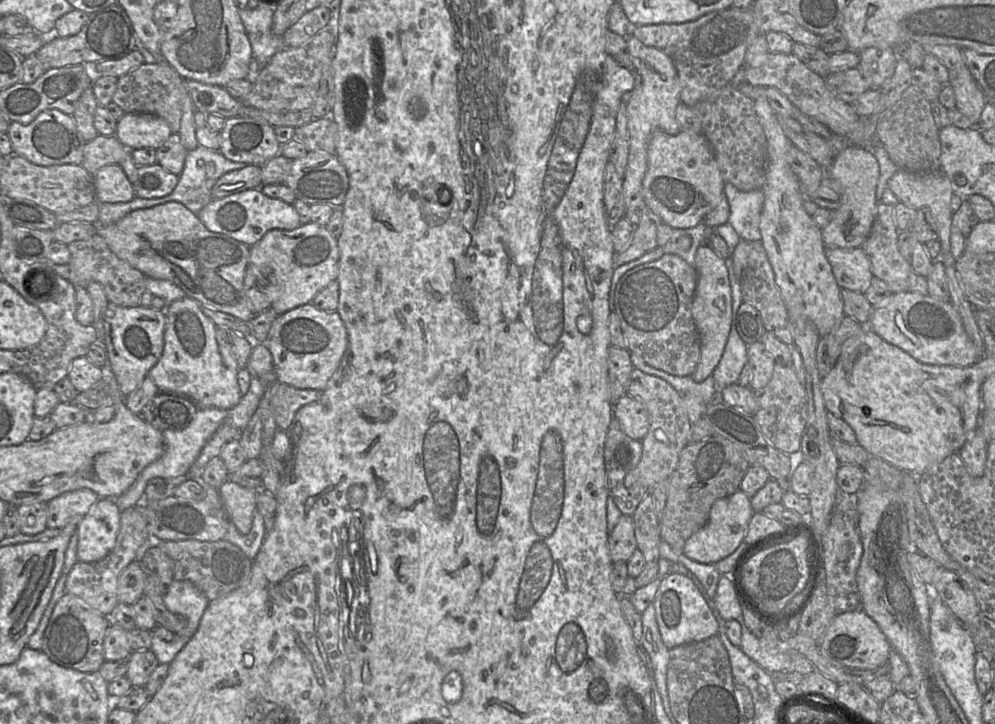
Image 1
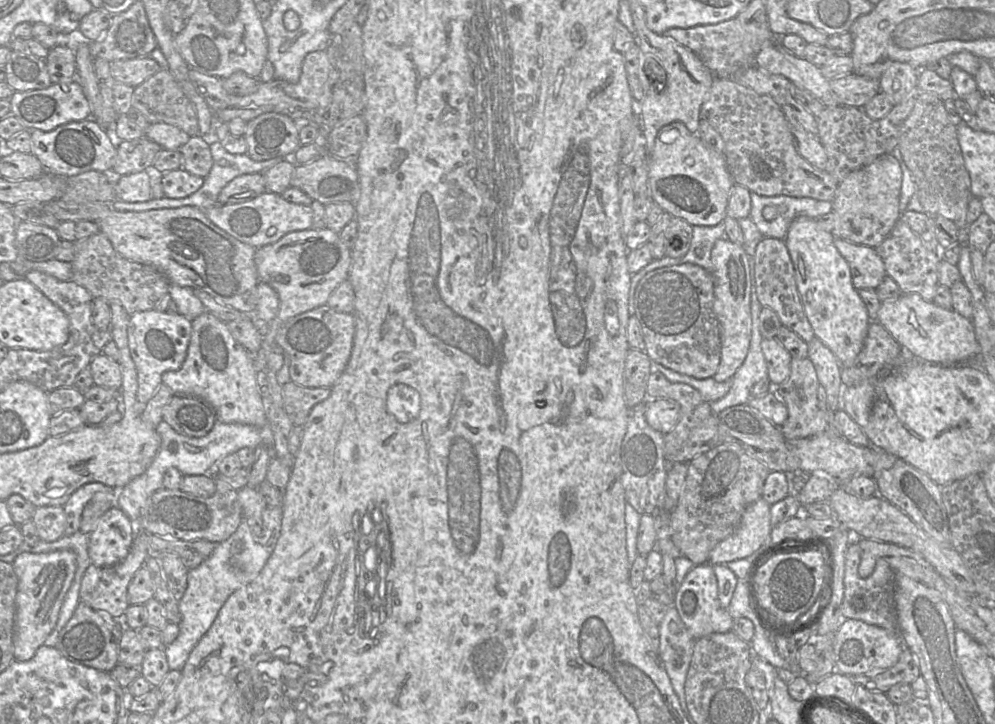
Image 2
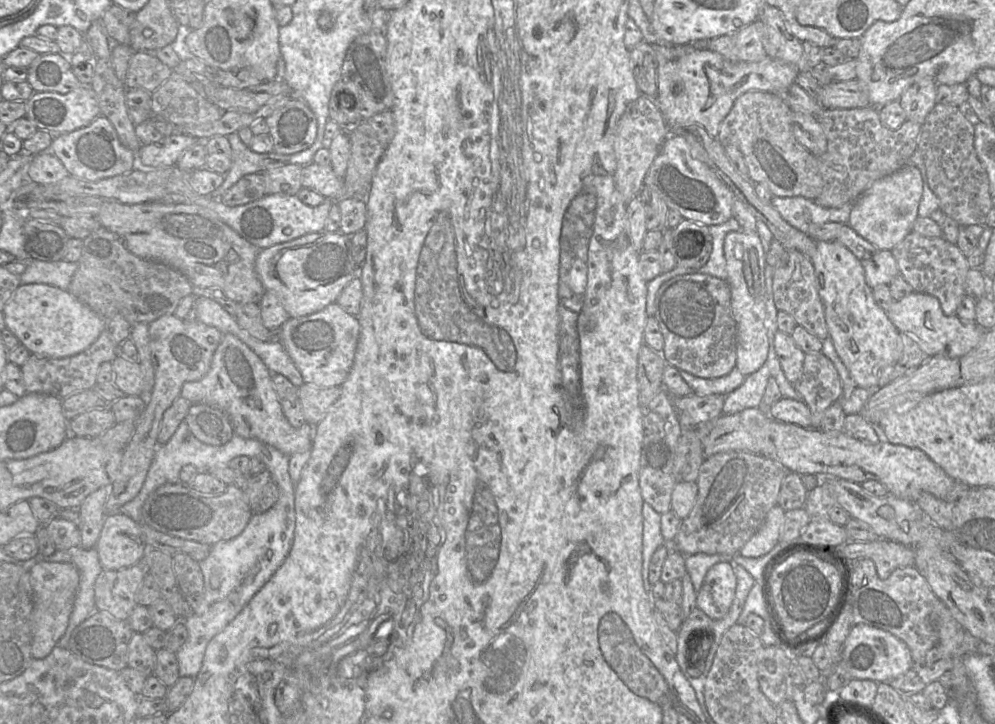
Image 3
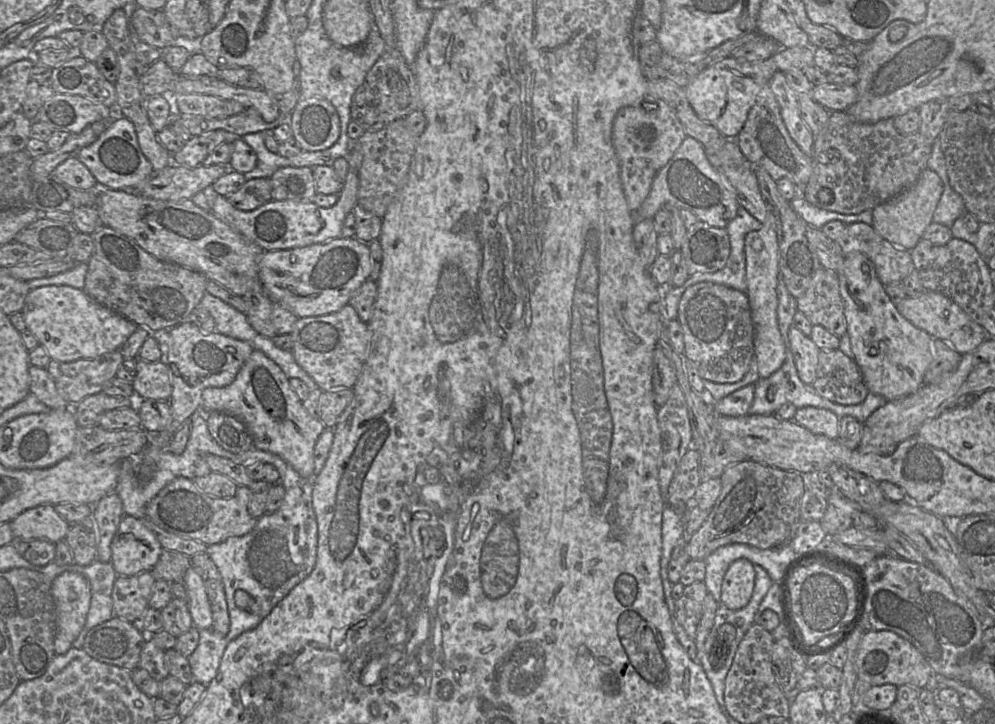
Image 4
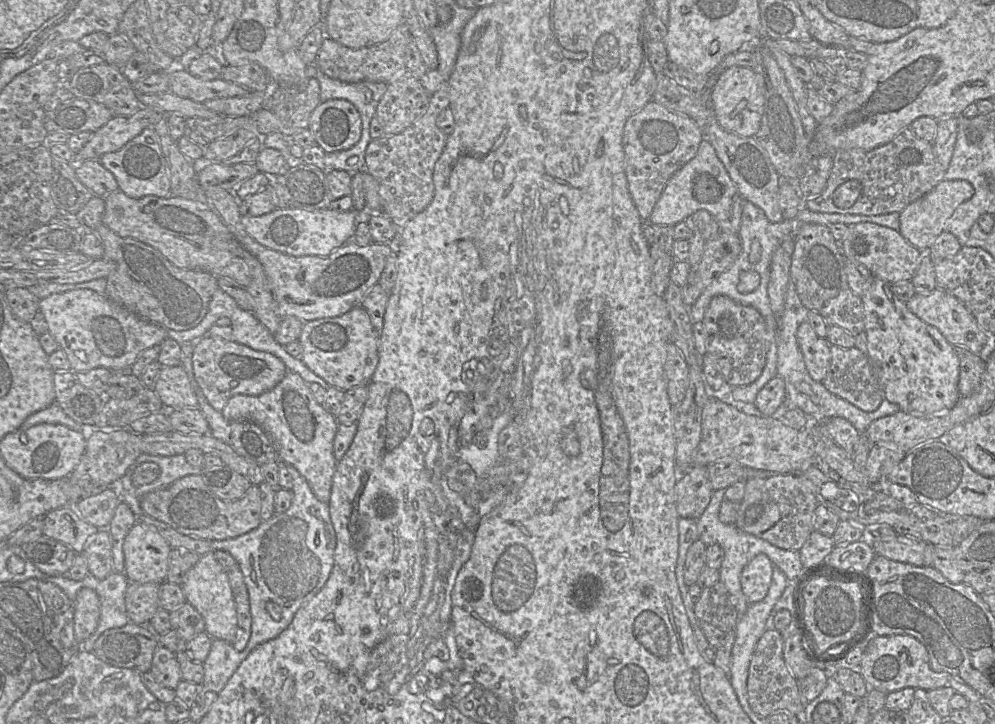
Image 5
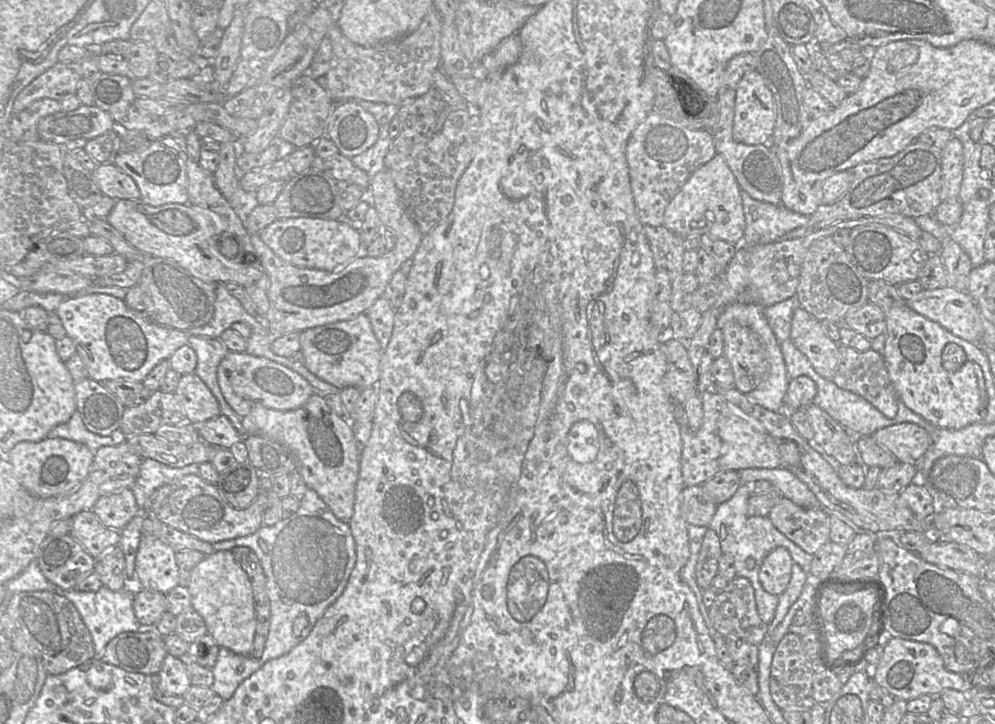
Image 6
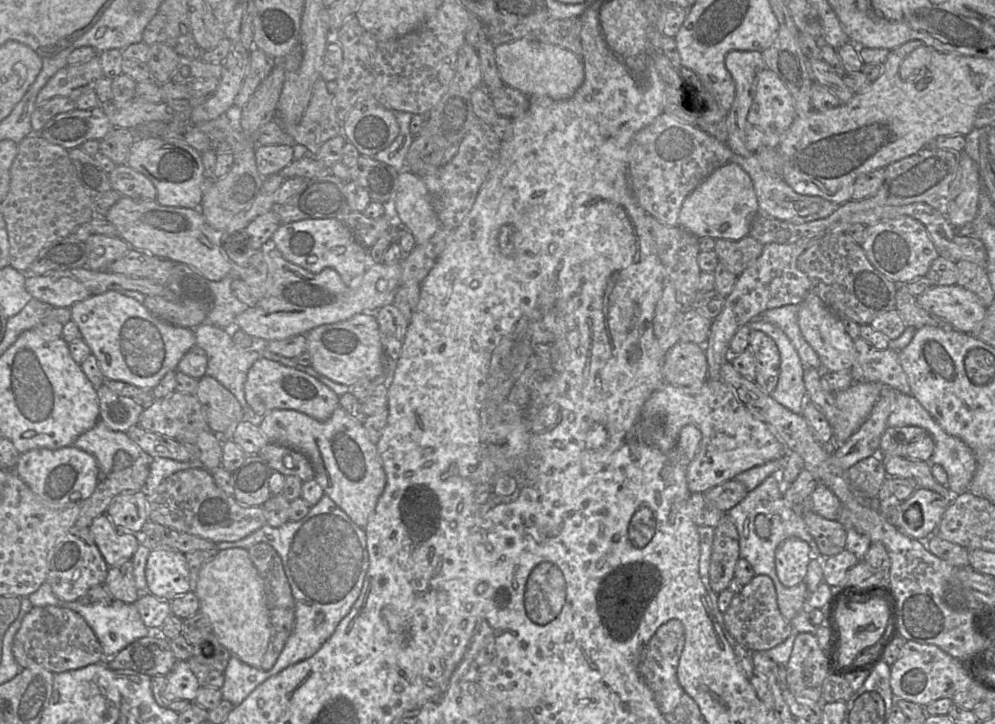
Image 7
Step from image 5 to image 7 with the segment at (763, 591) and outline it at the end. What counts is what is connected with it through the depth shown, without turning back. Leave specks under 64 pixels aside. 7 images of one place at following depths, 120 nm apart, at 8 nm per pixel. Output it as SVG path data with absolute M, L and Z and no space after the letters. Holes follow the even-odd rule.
M794 537L784 540L775 553L775 570L780 583L786 587L803 583L811 560L807 542Z

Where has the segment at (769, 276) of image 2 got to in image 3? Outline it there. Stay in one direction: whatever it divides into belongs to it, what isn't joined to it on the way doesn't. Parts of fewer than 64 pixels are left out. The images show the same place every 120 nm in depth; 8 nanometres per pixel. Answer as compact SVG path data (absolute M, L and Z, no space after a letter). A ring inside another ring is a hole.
M797 250L788 252L787 262L773 269L772 293L778 311L791 315L796 320L797 325L820 340L829 338L824 305L819 295L818 278L814 266L807 256Z

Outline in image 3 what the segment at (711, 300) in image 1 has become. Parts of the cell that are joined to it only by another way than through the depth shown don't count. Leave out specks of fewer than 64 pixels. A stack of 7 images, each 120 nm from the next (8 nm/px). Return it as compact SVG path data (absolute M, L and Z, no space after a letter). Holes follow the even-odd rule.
M731 232L723 244L726 260L727 283L731 290L731 310L737 327L736 366L744 376L756 372L765 363L769 342L766 318L765 267L766 253L757 232ZM743 249L747 253L743 254Z

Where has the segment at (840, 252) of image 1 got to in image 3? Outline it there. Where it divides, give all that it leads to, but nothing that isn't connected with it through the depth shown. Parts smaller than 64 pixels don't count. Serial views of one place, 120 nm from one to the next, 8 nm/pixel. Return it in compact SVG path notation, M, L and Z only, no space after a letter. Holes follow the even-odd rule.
M844 224L837 241L860 260L865 271L866 283L872 289L880 285L889 286L899 275L899 268L891 251L877 248L849 225Z

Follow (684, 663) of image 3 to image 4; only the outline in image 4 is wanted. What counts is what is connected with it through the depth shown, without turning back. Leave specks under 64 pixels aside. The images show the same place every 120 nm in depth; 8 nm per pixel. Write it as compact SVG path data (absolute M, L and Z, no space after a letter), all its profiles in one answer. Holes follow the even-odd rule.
M755 565L755 570L755 586L752 598L749 603L737 611L728 610L727 608L719 605L717 611L715 612L713 625L709 630L709 634L705 639L703 647L699 649L697 648L696 652L696 661L704 669L709 681L712 684L716 698L722 707L725 678L732 665L737 648L749 628L756 623L755 616L759 611L760 603L773 584L771 578L763 568Z

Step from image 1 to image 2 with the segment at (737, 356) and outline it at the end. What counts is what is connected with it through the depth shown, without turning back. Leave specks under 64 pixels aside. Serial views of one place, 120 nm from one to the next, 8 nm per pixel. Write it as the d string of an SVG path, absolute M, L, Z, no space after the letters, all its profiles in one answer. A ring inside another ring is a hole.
M759 318L752 320L752 335L748 354L731 378L731 388L722 398L712 402L712 413L747 404L752 397L752 387L761 379L767 378L768 367L761 349L762 336L759 331Z

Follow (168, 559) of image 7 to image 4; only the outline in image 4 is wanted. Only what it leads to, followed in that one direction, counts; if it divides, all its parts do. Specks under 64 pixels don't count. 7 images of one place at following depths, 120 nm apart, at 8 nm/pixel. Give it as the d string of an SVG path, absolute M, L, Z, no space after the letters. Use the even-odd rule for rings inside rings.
M125 514L111 543L110 563L119 576L133 576L152 571L163 550L141 519Z

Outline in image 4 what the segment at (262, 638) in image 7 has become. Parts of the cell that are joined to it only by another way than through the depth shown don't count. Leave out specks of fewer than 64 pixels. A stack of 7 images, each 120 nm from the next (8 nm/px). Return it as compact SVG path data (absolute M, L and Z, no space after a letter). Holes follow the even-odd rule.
M189 567L182 582L193 627L211 629L213 624L212 607L204 580L195 568Z

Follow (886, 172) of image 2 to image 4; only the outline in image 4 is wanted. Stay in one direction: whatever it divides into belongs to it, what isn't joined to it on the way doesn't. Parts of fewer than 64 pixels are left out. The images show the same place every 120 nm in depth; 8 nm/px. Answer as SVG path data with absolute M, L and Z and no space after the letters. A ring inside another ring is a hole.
M925 169L916 183L871 210L872 227L885 240L895 246L912 250L920 240L926 229L933 223L933 214L945 190L945 185L934 171Z

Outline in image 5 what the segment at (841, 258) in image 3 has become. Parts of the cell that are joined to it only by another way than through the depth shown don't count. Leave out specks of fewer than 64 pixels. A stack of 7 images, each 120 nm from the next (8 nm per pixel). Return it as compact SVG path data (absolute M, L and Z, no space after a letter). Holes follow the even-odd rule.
M874 277L870 288L861 296L865 312L865 330L867 340L866 353L869 355L884 397L897 404L901 410L917 415L934 415L950 410L961 396L958 388L959 357L954 346L942 333L913 314L892 292L891 284Z

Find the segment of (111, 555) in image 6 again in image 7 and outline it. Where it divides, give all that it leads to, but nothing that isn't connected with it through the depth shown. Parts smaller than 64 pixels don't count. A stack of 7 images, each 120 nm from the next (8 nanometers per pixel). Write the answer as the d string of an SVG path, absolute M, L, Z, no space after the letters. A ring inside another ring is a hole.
M131 560L120 561L109 567L105 587L115 600L135 604L141 595Z

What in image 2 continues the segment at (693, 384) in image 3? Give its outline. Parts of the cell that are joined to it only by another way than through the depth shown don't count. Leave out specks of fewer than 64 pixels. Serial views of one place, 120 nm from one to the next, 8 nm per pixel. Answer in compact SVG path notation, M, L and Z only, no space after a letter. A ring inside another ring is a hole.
M652 361L651 369L652 372L661 372L665 377L667 377L667 379L672 382L679 382L690 385L691 387L699 391L701 396L709 402L716 401L725 396L732 385L731 379L722 382L716 381L712 377L697 379L668 369L655 361Z

